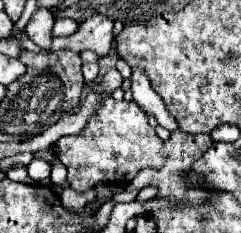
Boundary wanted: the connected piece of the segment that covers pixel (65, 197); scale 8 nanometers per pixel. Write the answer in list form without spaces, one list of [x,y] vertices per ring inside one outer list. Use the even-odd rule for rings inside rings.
[[[64,188],[62,194],[60,194],[60,200],[62,200],[62,206],[64,208],[80,212],[90,200],[94,200],[94,196],[96,196],[96,190],[94,188],[90,188],[88,192],[76,192],[72,188]]]

